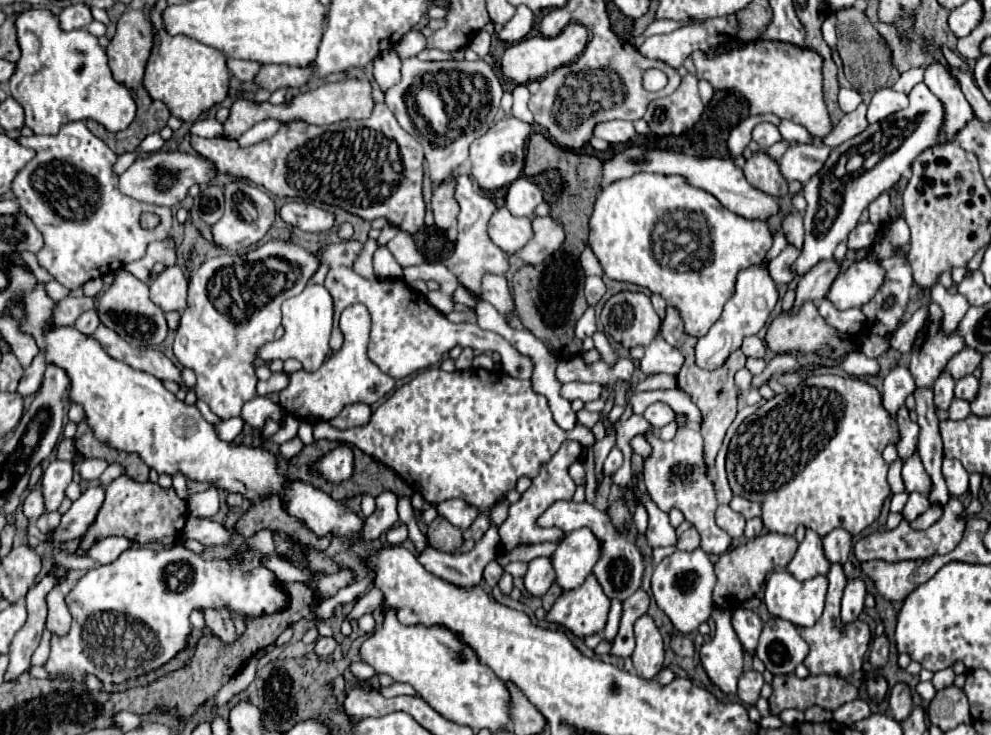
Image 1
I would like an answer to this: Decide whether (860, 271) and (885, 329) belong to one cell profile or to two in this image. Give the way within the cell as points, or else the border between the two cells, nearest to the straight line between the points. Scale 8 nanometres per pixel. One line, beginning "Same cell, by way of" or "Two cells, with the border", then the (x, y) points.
Two cells, with the border (861, 308), (884, 285), (884, 270), (878, 261)

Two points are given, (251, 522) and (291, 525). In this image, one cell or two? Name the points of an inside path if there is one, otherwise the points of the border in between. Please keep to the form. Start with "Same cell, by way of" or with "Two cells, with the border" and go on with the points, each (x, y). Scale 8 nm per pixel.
Same cell, by way of (268, 511)

